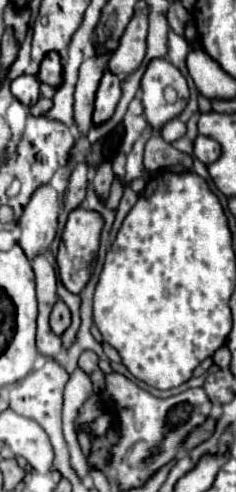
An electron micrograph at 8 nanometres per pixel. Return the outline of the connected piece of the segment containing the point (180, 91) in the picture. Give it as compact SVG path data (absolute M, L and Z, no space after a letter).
M155 58L149 62L141 80L141 90L145 118L155 130L177 118L189 100L187 80L167 58Z

